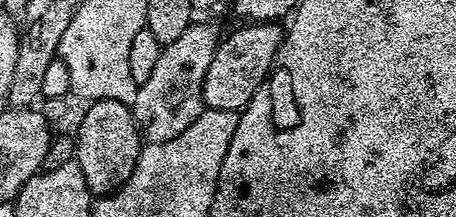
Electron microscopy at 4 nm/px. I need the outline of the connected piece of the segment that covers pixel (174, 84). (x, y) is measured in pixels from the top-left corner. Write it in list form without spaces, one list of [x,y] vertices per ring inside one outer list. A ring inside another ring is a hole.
[[[194,22],[174,42],[161,47],[154,74],[138,85],[136,100],[130,105],[145,141],[157,144],[178,138],[186,126],[200,117],[205,109],[200,87],[206,78],[206,70],[210,70],[210,58],[214,58],[217,43],[214,25]]]

